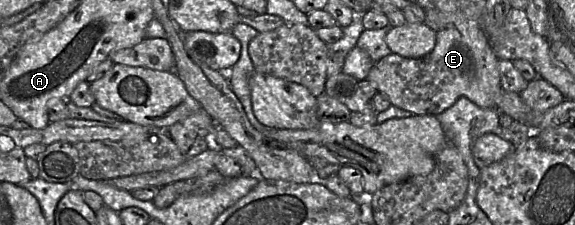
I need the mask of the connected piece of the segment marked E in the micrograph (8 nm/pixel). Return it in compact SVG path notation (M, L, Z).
M467 19L437 31L434 49L423 58L406 58L391 53L374 63L367 79L376 87L377 92L388 97L392 105L414 115L437 116L452 107L460 97L468 98L481 108L497 108L498 96L502 90L498 62L478 21Z

